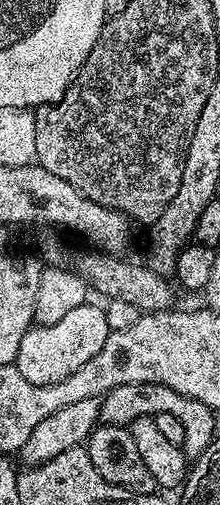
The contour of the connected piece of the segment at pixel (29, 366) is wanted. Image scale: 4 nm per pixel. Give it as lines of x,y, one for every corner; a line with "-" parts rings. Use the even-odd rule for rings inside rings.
90,306
72,309
72,313
64,313
60,321
31,326
24,333
24,341
20,341
20,353
16,360
18,372
24,381
32,381
32,385
52,385
56,381
64,381
64,377
72,377
80,365
104,349
104,341
111,332
106,312
101,306

